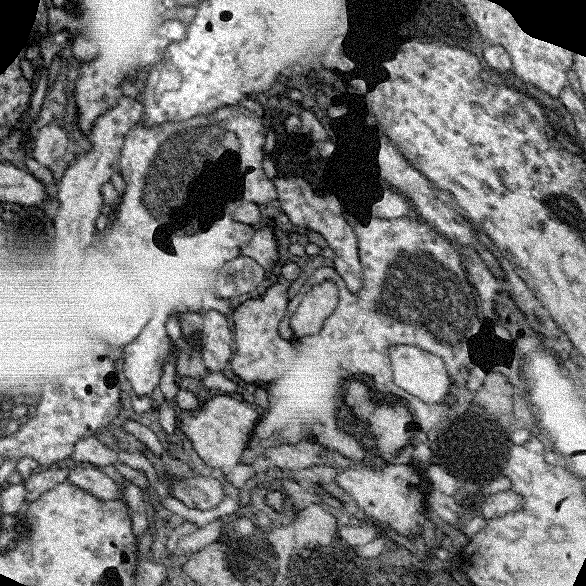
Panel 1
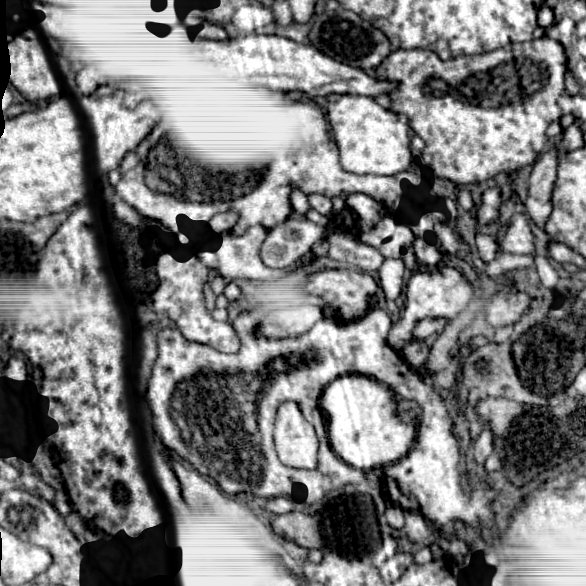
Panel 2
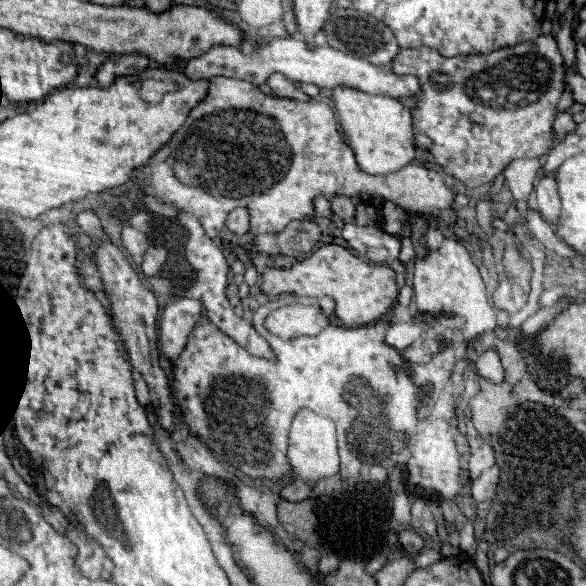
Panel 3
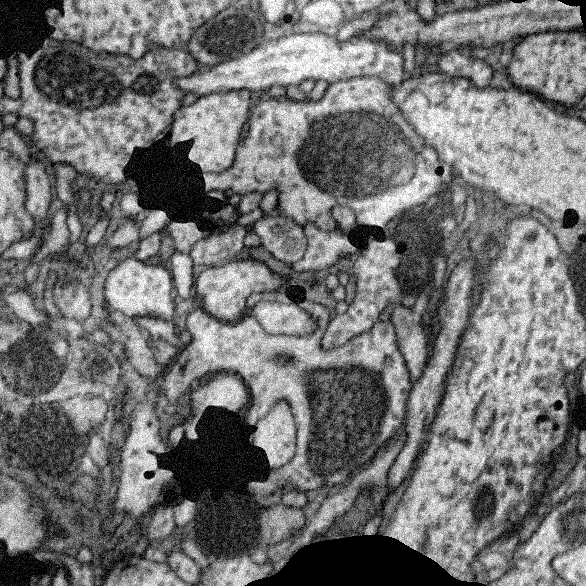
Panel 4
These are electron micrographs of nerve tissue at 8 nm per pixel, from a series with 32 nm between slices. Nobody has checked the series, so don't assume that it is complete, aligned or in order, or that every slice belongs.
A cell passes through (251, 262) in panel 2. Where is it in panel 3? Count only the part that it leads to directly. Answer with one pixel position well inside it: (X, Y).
(268, 244)

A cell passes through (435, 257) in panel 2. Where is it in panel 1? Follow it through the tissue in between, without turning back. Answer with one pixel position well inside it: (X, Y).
(184, 400)

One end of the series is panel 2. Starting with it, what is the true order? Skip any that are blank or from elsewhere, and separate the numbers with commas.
2, 4, 1, 3

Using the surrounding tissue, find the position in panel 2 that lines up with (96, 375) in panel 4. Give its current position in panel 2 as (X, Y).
(483, 377)

